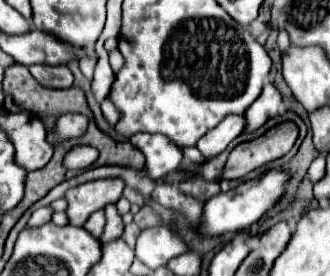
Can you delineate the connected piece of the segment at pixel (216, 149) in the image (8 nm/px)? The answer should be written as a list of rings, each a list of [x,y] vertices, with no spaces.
[[[229,115],[215,129],[211,129],[203,139],[199,139],[197,149],[207,157],[217,157],[227,149],[227,145],[243,131],[243,117]]]

